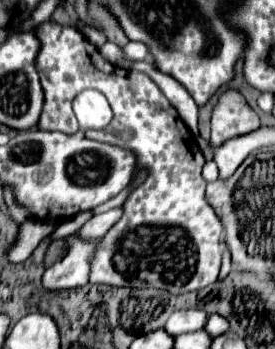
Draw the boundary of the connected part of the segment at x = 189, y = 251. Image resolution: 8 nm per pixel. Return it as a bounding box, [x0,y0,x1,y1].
[37,21,223,295]

